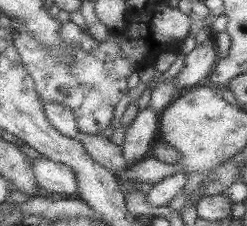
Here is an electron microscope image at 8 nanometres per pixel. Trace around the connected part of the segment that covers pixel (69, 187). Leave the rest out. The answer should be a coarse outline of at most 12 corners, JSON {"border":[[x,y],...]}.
{"border":[[44,157],[32,159],[36,185],[55,196],[77,192],[74,172]]}

